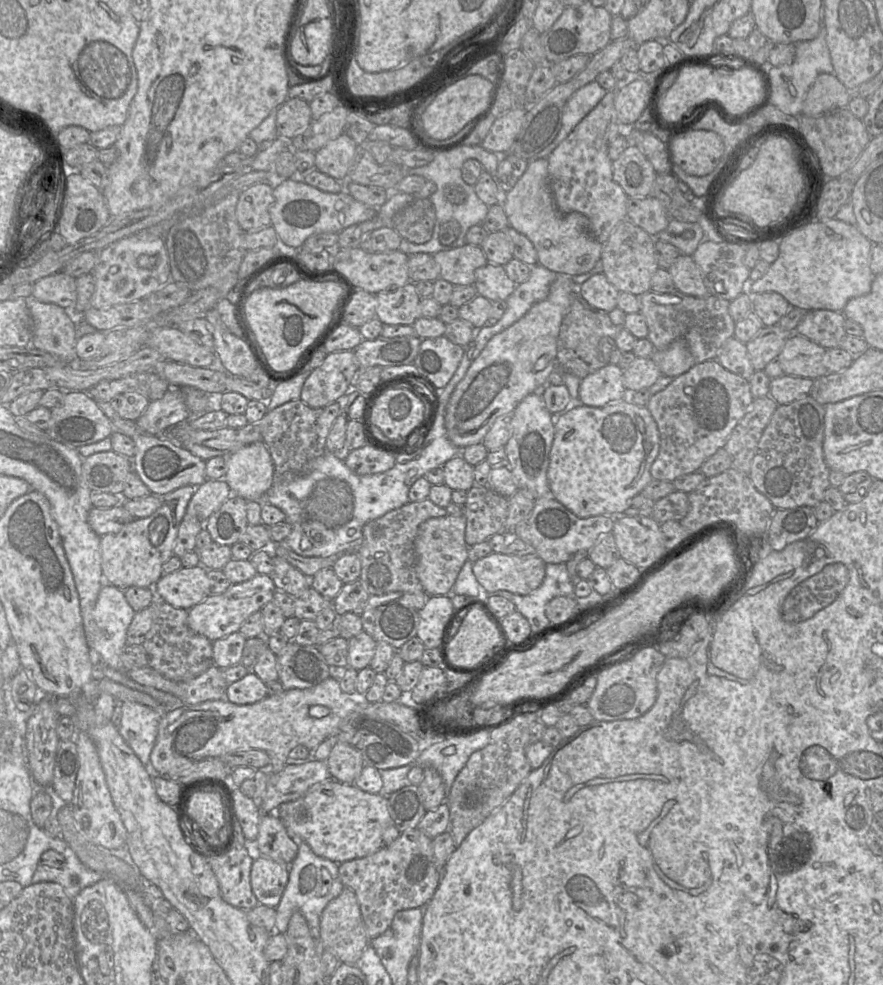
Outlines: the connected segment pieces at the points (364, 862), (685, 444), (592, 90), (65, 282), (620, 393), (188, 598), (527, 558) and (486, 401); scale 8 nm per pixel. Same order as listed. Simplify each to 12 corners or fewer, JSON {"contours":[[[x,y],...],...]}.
{"contours":[[[414,828],[339,864],[370,940],[424,909],[442,875]],[[697,363],[646,406],[652,478],[699,471],[754,400],[749,381]],[[595,80],[564,106],[562,126],[536,155],[547,158],[606,92]],[[63,271],[33,283],[31,296],[75,306],[76,278]],[[607,364],[581,379],[589,407],[628,398],[623,371]],[[201,564],[163,574],[157,600],[186,610],[211,595]],[[492,552],[473,564],[483,595],[528,595],[543,582],[536,553]],[[577,294],[548,296],[494,335],[446,407],[449,440],[481,443],[557,368]]]}

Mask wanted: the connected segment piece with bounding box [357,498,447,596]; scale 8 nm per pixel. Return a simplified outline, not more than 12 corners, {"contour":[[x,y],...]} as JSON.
{"contour":[[426,498],[364,525],[359,579],[371,596],[424,592],[415,538],[446,515]]}

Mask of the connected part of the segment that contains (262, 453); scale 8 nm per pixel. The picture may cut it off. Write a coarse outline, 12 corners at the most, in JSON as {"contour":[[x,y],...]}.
{"contour":[[264,442],[228,452],[232,494],[261,502],[275,482]]}

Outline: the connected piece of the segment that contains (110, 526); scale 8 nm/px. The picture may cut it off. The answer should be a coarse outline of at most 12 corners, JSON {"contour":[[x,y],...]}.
{"contour":[[118,504],[93,507],[88,524],[99,536],[120,531],[134,517]]}

